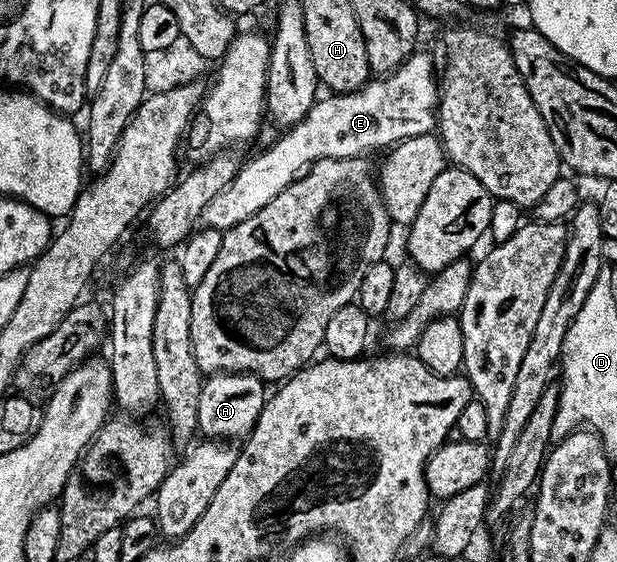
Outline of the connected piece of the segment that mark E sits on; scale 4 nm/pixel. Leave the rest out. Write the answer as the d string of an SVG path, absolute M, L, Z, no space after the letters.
M414 53L405 62L399 64L391 74L370 78L369 82L358 91L352 91L346 95L329 93L326 96L326 99L325 96L318 98L313 108L307 113L307 117L303 117L303 121L299 121L294 127L281 133L281 136L266 151L259 152L254 159L249 159L246 163L244 160L238 166L231 185L227 185L223 193L211 197L207 209L203 209L200 222L206 228L224 233L235 225L239 225L239 221L247 221L247 217L259 213L259 209L263 209L267 201L279 197L279 193L283 193L287 185L295 182L302 172L321 159L360 159L368 156L370 154L368 151L377 151L380 147L389 149L400 143L402 139L430 134L435 127L439 83L435 78L435 67L433 71L432 57Z

